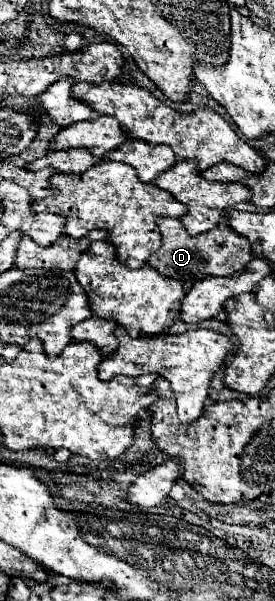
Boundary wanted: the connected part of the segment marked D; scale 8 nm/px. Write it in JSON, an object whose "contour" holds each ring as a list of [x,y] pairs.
{"contour":[[[157,219],[157,227],[161,231],[161,247],[147,259],[147,265],[161,271],[161,275],[195,283],[203,277],[213,275],[235,275],[247,267],[247,263],[253,259],[251,247],[247,239],[241,239],[241,235],[233,235],[229,229],[211,229],[207,233],[191,237],[183,227],[179,219]]]}

